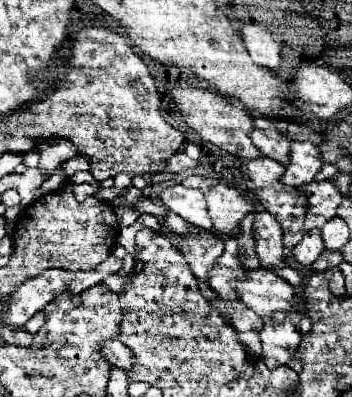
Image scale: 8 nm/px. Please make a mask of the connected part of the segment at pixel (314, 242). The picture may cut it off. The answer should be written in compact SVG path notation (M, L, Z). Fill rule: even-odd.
M314 230L314 232L308 232L302 242L294 248L294 258L296 262L304 264L304 266L310 266L324 250L324 242L320 238L320 232Z

